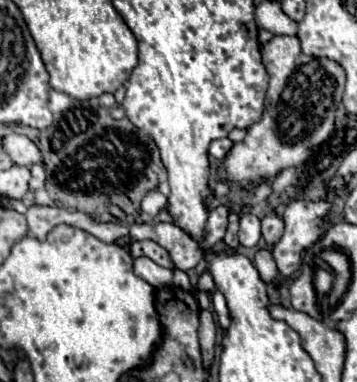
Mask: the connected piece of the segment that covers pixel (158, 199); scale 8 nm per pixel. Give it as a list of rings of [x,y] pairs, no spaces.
[[[154,189],[154,191],[150,191],[146,197],[144,197],[144,201],[142,201],[142,211],[144,213],[148,213],[150,217],[156,217],[162,209],[166,209],[168,207],[168,199],[158,191],[158,189]]]

